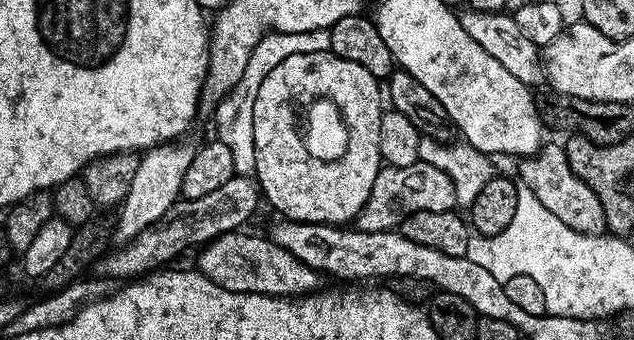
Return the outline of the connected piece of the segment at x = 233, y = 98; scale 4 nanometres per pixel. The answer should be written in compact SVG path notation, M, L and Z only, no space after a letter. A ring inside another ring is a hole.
M325 28L311 32L268 32L254 47L240 82L218 103L218 107L212 113L214 124L218 127L216 138L224 142L224 146L228 146L228 151L232 154L232 166L237 175L254 176L256 142L252 134L252 110L256 106L256 94L260 82L264 82L266 75L276 70L276 66L280 66L280 62L284 62L284 58L292 54L316 54L329 51L331 51L330 33Z

